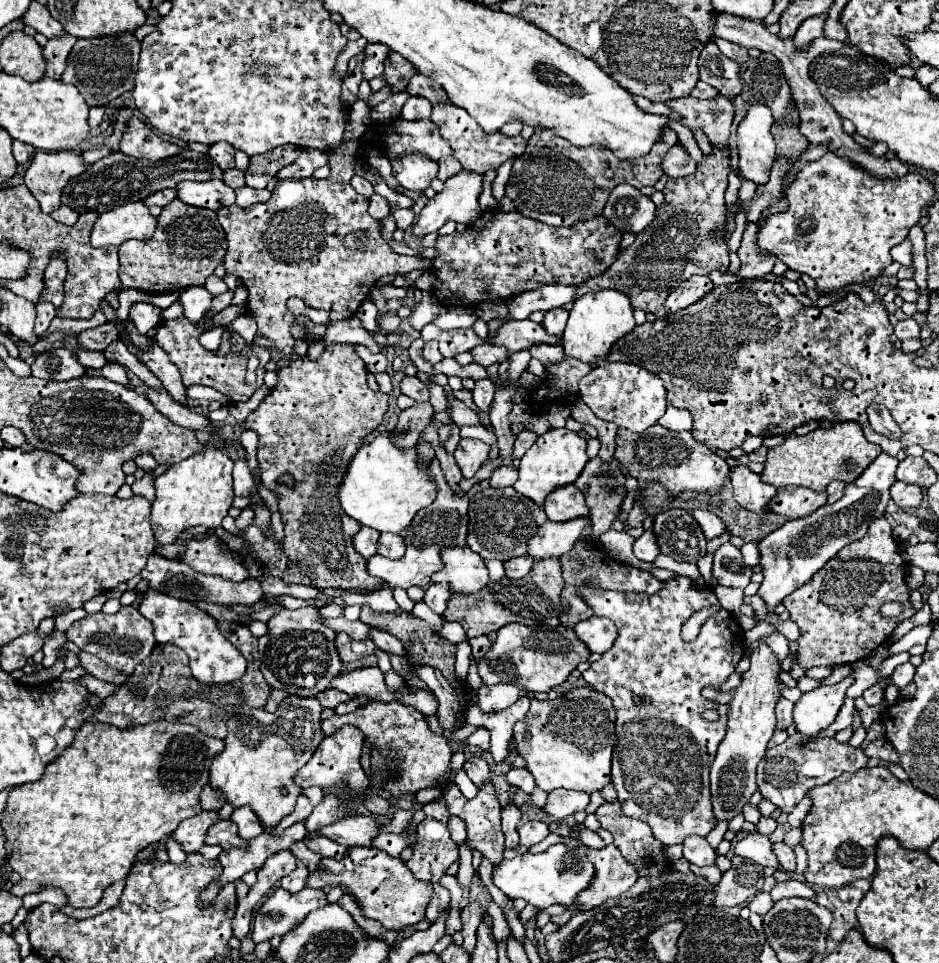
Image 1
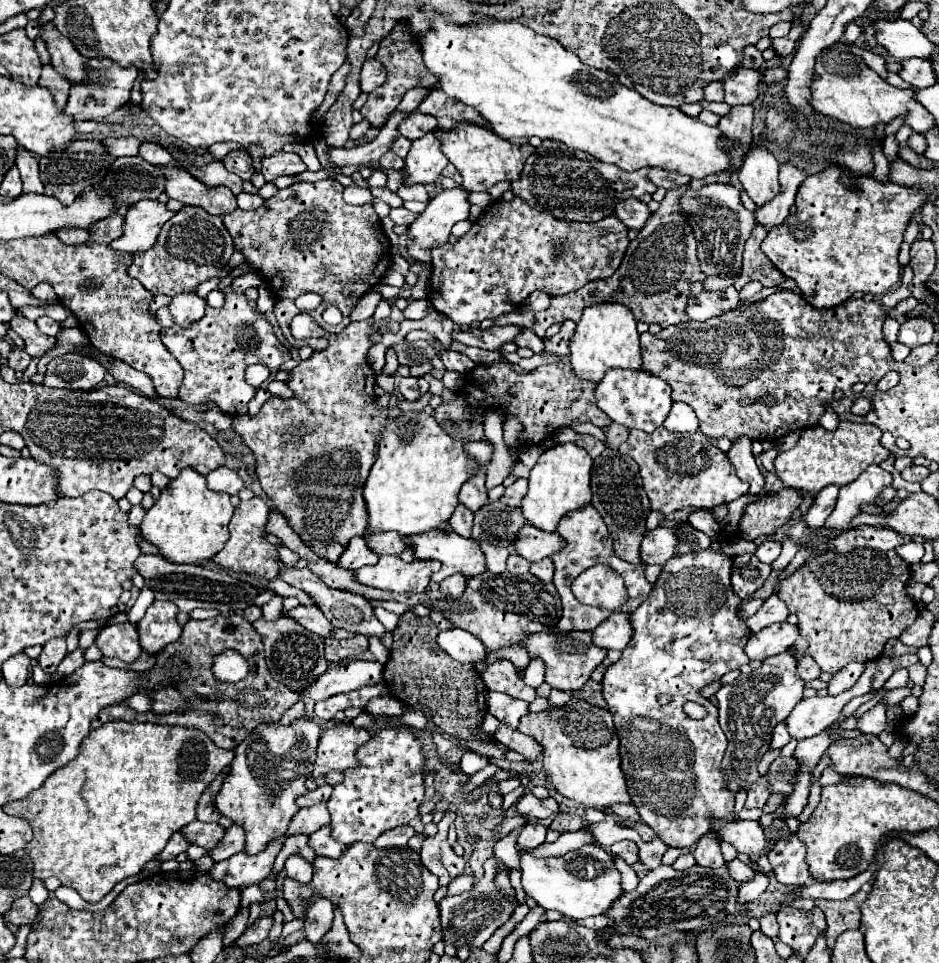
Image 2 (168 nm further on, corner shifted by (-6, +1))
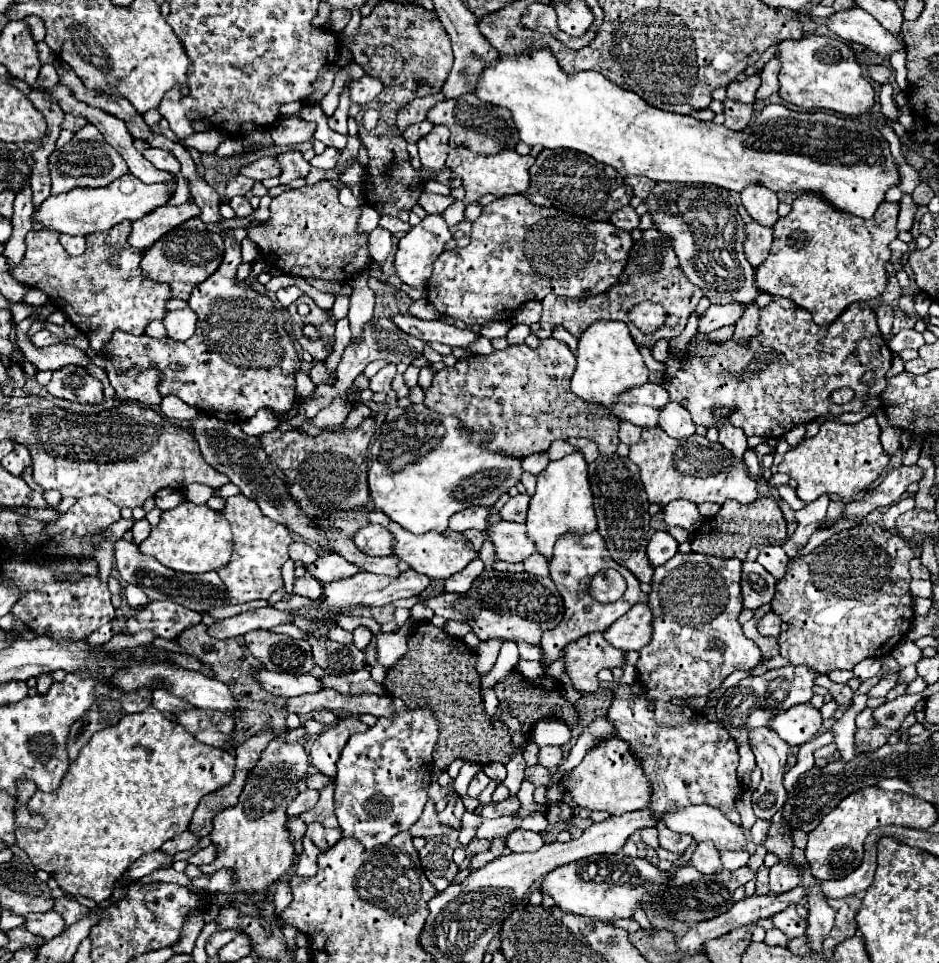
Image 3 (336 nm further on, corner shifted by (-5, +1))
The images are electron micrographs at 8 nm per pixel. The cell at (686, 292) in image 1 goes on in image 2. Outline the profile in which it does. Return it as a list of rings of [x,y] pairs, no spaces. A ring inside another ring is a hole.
[[[728,287],[724,291],[716,291],[716,293],[702,291],[698,295],[698,299],[690,297],[686,313],[694,321],[708,321],[708,317],[718,317],[722,313],[728,313],[730,309],[736,309],[738,303],[740,303],[740,297],[734,287]]]

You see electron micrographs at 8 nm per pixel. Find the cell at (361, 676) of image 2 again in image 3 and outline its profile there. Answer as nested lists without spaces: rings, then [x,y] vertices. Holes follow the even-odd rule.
[[[259,671],[255,673],[257,681],[261,681],[263,689],[267,689],[273,695],[281,697],[297,697],[305,693],[319,693],[321,679],[315,675],[289,675],[289,673],[273,673],[273,671]]]

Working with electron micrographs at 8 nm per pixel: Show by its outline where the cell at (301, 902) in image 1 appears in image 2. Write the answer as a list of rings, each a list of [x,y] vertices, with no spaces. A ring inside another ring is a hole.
[[[262,917],[262,919],[258,919],[252,927],[248,927],[248,929],[234,941],[234,945],[236,945],[236,947],[252,947],[252,945],[256,945],[256,943],[260,943],[260,941],[264,941],[264,939],[268,937],[270,927],[272,927],[272,917]]]

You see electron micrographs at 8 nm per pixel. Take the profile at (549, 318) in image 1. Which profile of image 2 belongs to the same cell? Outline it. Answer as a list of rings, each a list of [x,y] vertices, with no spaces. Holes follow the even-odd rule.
[[[564,321],[562,329],[554,337],[544,339],[544,351],[560,357],[558,363],[542,365],[532,373],[518,373],[506,361],[496,361],[492,365],[476,365],[470,373],[464,375],[464,381],[456,393],[456,399],[442,403],[434,409],[434,419],[444,429],[446,423],[454,423],[460,431],[452,435],[454,439],[468,441],[484,441],[484,413],[488,409],[498,409],[506,419],[516,417],[524,431],[520,435],[520,445],[536,445],[542,443],[548,435],[570,427],[572,423],[592,423],[600,429],[610,425],[610,417],[602,413],[594,401],[596,385],[592,381],[580,381],[570,365],[570,337],[574,335],[574,323]],[[546,427],[546,429],[536,429]]]

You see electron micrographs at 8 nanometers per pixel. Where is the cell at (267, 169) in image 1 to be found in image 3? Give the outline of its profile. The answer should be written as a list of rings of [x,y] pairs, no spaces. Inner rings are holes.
[[[287,151],[287,153],[277,155],[277,163],[281,167],[281,175],[279,175],[281,185],[287,185],[297,177],[307,177],[311,169],[311,165],[303,159],[299,151]]]

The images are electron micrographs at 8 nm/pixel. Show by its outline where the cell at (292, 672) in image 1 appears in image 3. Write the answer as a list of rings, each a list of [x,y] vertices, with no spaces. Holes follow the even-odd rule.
[[[269,629],[249,631],[245,635],[245,641],[249,651],[269,671],[303,675],[315,667],[313,653],[307,641],[291,641],[291,637],[273,633]]]

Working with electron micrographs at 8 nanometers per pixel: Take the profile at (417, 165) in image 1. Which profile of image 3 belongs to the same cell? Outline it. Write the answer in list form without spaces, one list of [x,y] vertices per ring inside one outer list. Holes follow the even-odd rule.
[[[443,125],[433,127],[431,133],[427,133],[425,137],[421,137],[417,141],[419,145],[419,159],[423,169],[427,171],[441,171],[445,169],[445,159],[449,153],[449,129],[445,129]]]

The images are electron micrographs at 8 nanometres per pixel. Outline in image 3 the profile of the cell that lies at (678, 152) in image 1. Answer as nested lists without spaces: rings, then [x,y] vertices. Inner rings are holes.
[[[633,175],[633,177],[627,177],[625,183],[631,185],[633,191],[635,191],[635,195],[641,197],[641,199],[645,199],[645,197],[651,193],[651,189],[657,185],[657,181],[649,179],[649,177],[641,177],[641,175],[637,175],[637,177],[635,177],[635,175]]]

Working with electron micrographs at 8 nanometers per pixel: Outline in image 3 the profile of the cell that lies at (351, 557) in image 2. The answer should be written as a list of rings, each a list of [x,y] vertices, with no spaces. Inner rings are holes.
[[[329,553],[329,555],[319,557],[315,563],[307,565],[307,571],[315,579],[319,579],[323,583],[329,583],[329,581],[339,581],[339,579],[353,577],[359,571],[359,567],[355,563],[349,563],[339,553]]]

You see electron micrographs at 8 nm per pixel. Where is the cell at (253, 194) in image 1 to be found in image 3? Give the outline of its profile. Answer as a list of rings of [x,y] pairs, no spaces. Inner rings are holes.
[[[233,197],[229,201],[229,205],[233,207],[233,211],[235,211],[237,217],[249,217],[253,213],[253,207],[251,207],[251,203],[245,197]]]

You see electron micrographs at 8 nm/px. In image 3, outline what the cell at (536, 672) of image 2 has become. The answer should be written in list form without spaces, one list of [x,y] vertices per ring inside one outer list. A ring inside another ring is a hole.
[[[573,531],[561,535],[561,539],[555,543],[555,551],[553,551],[553,559],[549,563],[549,569],[551,569],[551,579],[553,583],[557,585],[561,597],[563,597],[563,603],[565,603],[565,615],[563,615],[563,621],[559,623],[559,627],[551,629],[551,631],[545,631],[543,637],[541,637],[541,655],[543,655],[543,663],[553,663],[561,657],[561,649],[569,643],[569,641],[577,641],[579,637],[587,635],[587,633],[593,633],[593,631],[605,631],[613,621],[617,621],[621,615],[625,615],[633,605],[637,603],[647,603],[647,595],[641,591],[641,583],[639,579],[625,567],[621,567],[619,563],[615,563],[605,547],[605,539],[601,537],[599,531],[591,531],[591,533],[585,533],[585,535],[577,535]],[[605,567],[613,567],[617,569],[625,581],[627,581],[627,591],[625,595],[611,603],[611,605],[601,605],[597,601],[593,601],[585,587],[589,581],[583,581],[583,579],[589,579],[593,577],[593,573],[597,573],[599,569],[605,569]]]

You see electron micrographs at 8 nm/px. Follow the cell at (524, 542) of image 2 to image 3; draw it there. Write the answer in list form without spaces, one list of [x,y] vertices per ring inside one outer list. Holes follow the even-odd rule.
[[[499,521],[497,525],[489,527],[489,535],[491,535],[491,541],[495,543],[497,559],[501,561],[507,561],[507,563],[525,561],[529,555],[537,551],[535,543],[525,533],[525,525],[521,523]]]

